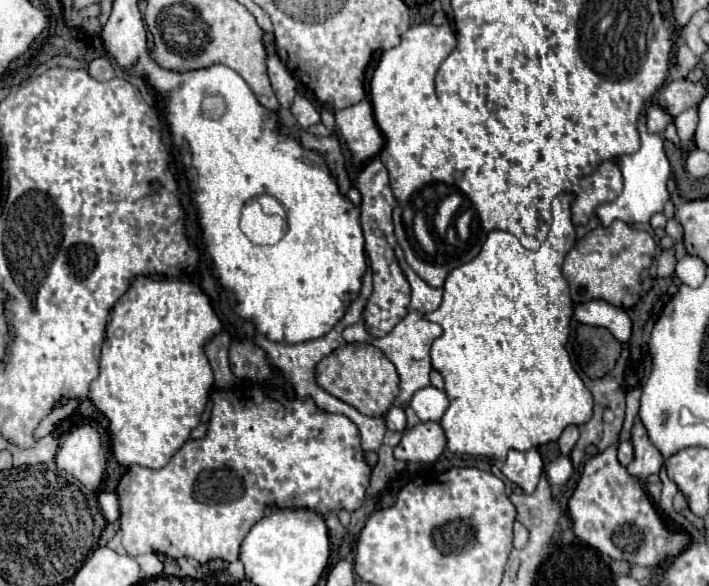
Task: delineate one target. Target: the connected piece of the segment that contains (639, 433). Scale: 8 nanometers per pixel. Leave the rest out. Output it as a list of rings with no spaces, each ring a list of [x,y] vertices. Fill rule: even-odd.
[[[636,420],[632,428],[632,444],[634,444],[634,460],[626,466],[626,470],[632,478],[644,484],[648,476],[660,470],[664,458],[660,458],[660,454],[656,454],[656,448],[648,442],[648,434],[644,434],[644,426],[640,426],[640,420]]]

